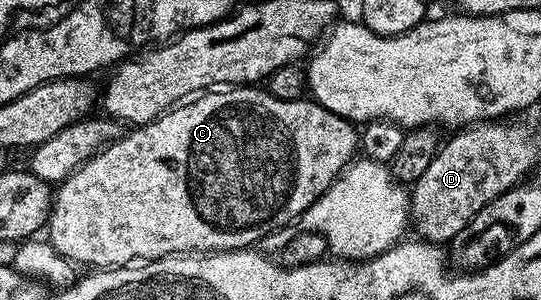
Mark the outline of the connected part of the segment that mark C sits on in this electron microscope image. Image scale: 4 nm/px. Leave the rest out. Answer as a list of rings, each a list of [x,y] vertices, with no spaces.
[[[234,85],[229,89],[210,89],[181,105],[175,106],[165,115],[159,115],[150,123],[143,123],[127,130],[121,139],[102,148],[83,167],[78,168],[68,178],[57,184],[50,204],[48,242],[66,259],[78,265],[87,263],[87,268],[90,269],[124,267],[135,261],[163,259],[165,255],[179,253],[250,249],[261,244],[262,239],[268,237],[268,233],[293,224],[299,215],[303,215],[337,181],[339,175],[346,168],[346,164],[355,158],[359,147],[360,135],[355,124],[348,119],[341,119],[336,113],[324,109],[319,103],[315,103],[309,98],[280,101],[258,85]]]

